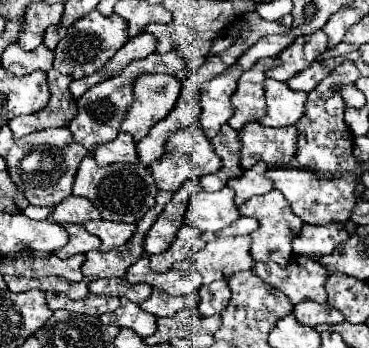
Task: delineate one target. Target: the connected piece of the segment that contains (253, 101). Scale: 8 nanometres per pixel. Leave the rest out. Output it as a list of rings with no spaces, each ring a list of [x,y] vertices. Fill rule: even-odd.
[[[277,58],[259,60],[253,64],[247,72],[241,74],[237,92],[233,94],[233,106],[235,114],[229,120],[229,126],[233,130],[241,130],[249,122],[257,122],[267,112],[267,100],[265,100],[265,78],[267,70],[275,68],[279,64]]]

